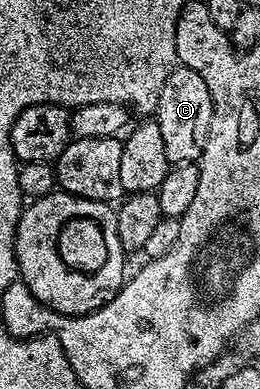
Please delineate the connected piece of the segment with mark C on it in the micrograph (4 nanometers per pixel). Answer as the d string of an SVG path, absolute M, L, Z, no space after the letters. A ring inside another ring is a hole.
M179 64L170 72L168 79L164 79L164 87L160 87L158 105L152 114L153 120L157 121L160 127L160 135L164 138L164 155L168 155L171 166L197 162L201 158L202 152L206 148L206 140L212 135L210 124L213 114L214 102L210 98L208 83L204 83L204 79L200 79L200 75L196 75L196 71Z

